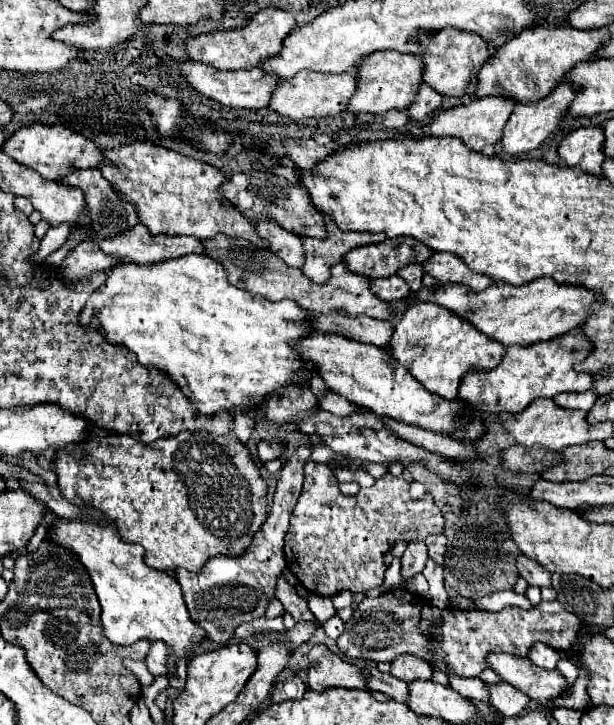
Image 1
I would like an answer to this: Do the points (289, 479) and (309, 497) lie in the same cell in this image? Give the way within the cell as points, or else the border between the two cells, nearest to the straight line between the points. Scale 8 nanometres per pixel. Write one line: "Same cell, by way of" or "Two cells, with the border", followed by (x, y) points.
Two cells, with the border (287, 566), (284, 554), (285, 537), (288, 533), (291, 513), (302, 491), (304, 466), (311, 459)

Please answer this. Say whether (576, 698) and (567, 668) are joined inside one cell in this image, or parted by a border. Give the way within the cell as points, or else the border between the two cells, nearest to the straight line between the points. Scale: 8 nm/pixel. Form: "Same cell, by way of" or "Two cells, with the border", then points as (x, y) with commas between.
Two cells, with the border (570, 686), (574, 685), (574, 682), (578, 677), (578, 669), (576, 668), (575, 662)

